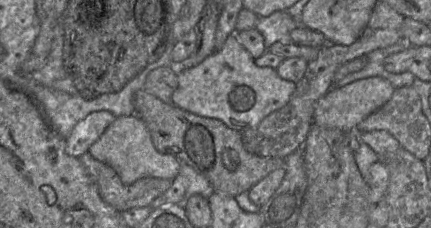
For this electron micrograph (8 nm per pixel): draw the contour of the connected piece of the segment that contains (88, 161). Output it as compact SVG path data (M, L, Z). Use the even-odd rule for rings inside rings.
M88 151L78 158L96 182L103 201L119 212L150 206L172 183L169 179L145 177L125 185L112 167L93 158Z

